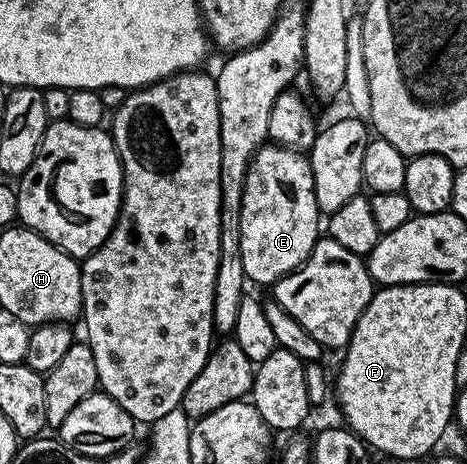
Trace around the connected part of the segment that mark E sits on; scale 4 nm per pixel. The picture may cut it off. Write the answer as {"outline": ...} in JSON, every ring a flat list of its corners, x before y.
{"outline":[[266,143,249,161,247,179,243,183,243,209,241,211,241,254,243,271,250,282,272,287,280,277,286,277,303,264,315,247,319,210,313,190,313,172,308,156,296,149]]}

